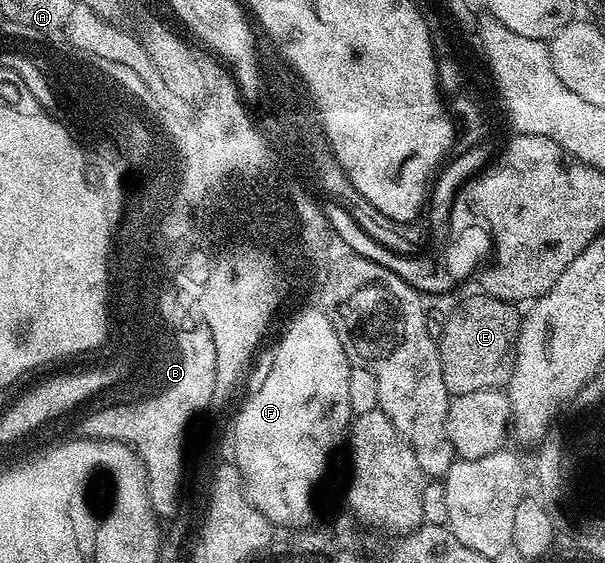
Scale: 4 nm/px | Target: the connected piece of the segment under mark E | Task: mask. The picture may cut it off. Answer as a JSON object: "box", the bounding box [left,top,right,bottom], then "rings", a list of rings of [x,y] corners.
{"box":[437,295,522,397],"rings":[[[477,295],[468,297],[454,313],[447,315],[443,336],[437,340],[440,370],[451,397],[472,394],[476,390],[505,389],[514,373],[522,316],[511,301]]]}

